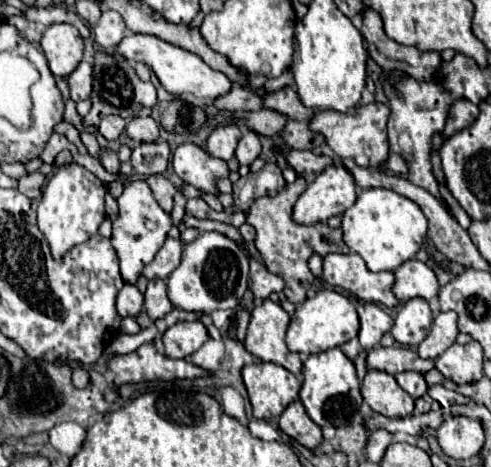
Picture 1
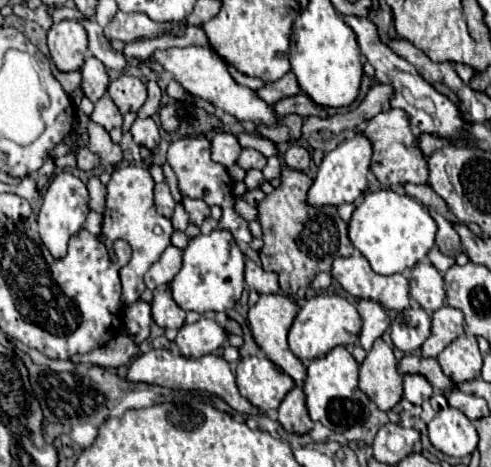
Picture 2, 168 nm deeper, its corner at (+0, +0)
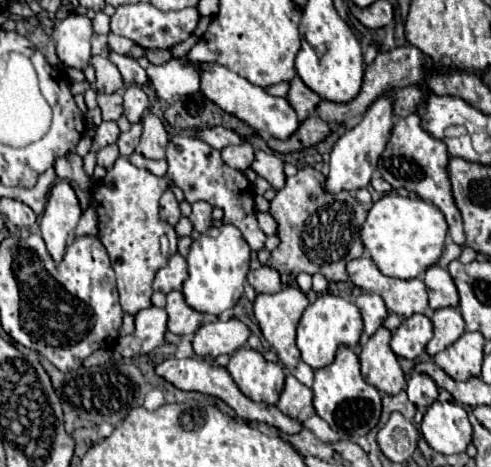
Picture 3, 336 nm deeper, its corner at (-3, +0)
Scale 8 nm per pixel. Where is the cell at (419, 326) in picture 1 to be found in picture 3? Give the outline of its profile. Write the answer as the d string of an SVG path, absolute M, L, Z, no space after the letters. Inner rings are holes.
M413 314L413 316L405 318L399 324L399 328L393 332L391 350L397 356L415 360L417 356L423 354L431 336L433 336L431 320L425 314Z

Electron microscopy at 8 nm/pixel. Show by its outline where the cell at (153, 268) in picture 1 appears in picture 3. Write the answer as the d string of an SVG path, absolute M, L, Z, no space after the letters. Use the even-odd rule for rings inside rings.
M177 252L169 258L169 262L157 272L153 280L153 290L159 290L163 294L171 290L181 290L181 284L187 278L187 262L185 258Z

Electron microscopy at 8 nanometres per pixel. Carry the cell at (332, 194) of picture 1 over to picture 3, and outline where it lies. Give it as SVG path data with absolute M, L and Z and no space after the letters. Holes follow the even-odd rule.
M377 98L373 102L373 106L367 110L367 114L363 116L363 120L347 130L333 146L331 150L331 158L329 158L329 174L325 180L325 190L331 194L337 194L341 190L347 192L355 192L361 190L369 184L371 174L377 166L377 160L389 140L391 134L391 126L393 126L393 112L391 112L391 98Z

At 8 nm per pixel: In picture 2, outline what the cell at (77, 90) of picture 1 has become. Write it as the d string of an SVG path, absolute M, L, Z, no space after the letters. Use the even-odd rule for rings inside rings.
M88 56L84 62L84 68L82 68L84 94L92 102L98 102L106 94L108 84L110 84L110 76L106 72L106 66L100 60L96 60L94 56Z

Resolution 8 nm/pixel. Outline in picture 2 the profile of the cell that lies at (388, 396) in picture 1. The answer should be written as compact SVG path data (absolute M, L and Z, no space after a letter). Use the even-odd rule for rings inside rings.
M380 338L372 346L372 350L366 354L364 362L360 364L360 390L368 394L368 398L380 408L380 410L390 410L396 406L402 398L402 376L396 372L396 358L392 348Z

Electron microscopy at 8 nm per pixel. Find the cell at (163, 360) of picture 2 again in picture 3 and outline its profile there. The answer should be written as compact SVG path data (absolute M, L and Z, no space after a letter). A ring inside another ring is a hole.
M165 358L163 362L155 364L155 374L165 378L167 382L171 382L175 388L179 390L195 390L195 392L201 392L201 394L211 394L215 398L221 398L223 402L227 402L235 412L237 416L245 418L245 420L255 420L255 422L265 422L265 424L271 424L279 430L283 430L285 434L295 434L301 430L301 424L291 420L289 416L285 416L283 412L277 410L277 406L269 406L269 404L259 404L259 402L253 402L249 400L239 388L237 384L233 382L231 374L227 372L225 366L217 366L213 358L185 358L185 360L177 360L177 358Z

